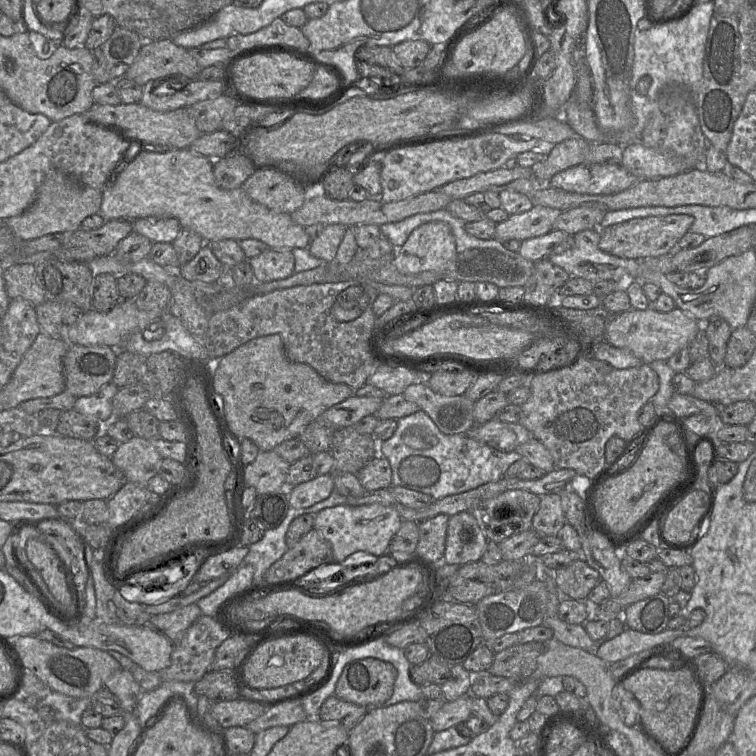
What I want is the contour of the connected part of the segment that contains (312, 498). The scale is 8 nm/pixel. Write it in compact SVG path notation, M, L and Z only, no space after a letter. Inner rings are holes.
M318 475L314 479L287 488L289 505L295 509L307 508L328 498L334 491L334 475Z

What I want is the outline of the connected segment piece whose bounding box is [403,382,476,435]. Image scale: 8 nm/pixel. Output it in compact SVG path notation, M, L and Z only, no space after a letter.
M427 382L408 386L403 395L418 405L444 434L466 434L475 426L473 409L476 401L464 395L444 396L435 393Z

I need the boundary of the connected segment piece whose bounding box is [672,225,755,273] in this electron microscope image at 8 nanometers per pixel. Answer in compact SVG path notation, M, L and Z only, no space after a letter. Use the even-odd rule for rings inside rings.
M755 225L741 226L713 238L705 239L700 246L694 249L675 250L672 253L675 271L706 272L726 258L754 248L754 228Z

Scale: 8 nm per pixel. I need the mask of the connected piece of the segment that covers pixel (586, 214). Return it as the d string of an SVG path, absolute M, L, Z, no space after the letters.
M584 205L563 211L555 220L553 230L574 235L583 230L598 229L607 210L600 206Z

